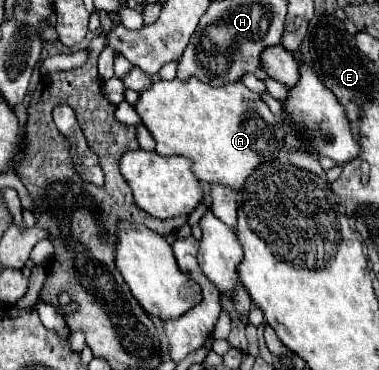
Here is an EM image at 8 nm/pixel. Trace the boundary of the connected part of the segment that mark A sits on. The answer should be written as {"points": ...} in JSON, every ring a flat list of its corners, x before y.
{"points":[[179,77,173,81,161,79,141,91,133,107,155,139,155,151,191,159,191,171,201,183,223,183,231,189,243,189,245,179,261,161,277,159,285,139,277,117,241,81,213,87,197,77,187,81]]}

